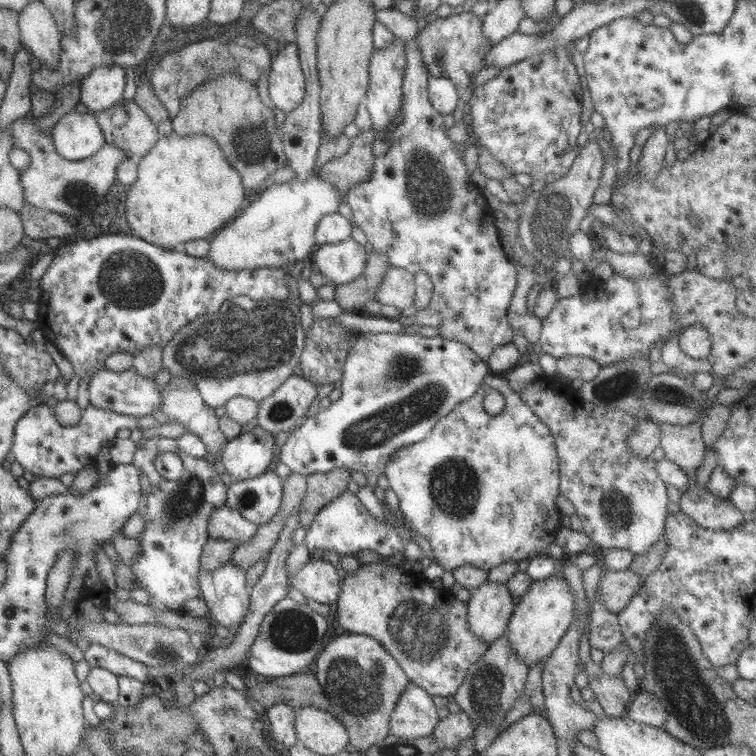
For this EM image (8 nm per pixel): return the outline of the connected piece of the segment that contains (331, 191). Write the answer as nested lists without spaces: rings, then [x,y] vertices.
[[[316,174],[310,175],[304,182],[291,181],[271,185],[260,189],[259,199],[247,205],[238,216],[226,224],[211,237],[211,249],[205,257],[224,270],[257,269],[264,267],[286,267],[298,260],[308,261],[317,247],[315,231],[317,223],[326,215],[338,212],[340,204],[345,201],[335,184],[322,180]]]

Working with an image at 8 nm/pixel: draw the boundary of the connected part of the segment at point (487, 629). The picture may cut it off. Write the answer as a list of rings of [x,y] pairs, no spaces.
[[[490,579],[471,590],[467,605],[472,634],[488,644],[500,639],[508,630],[516,599],[507,583],[495,583]]]

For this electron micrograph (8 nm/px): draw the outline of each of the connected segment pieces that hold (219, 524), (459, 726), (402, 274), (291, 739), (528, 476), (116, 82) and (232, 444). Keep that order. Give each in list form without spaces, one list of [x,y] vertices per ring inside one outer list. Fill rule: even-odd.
[[[226,505],[214,510],[208,521],[208,534],[217,541],[234,541],[242,544],[254,536],[257,524],[244,518],[236,509]]]
[[[460,710],[460,713],[452,713],[440,720],[431,737],[444,749],[452,750],[459,746],[459,741],[471,738],[473,732],[473,722]]]
[[[389,268],[378,287],[376,299],[382,305],[394,306],[400,311],[412,306],[415,301],[415,275],[402,268]]]
[[[278,704],[266,710],[267,736],[283,750],[294,746],[298,740],[294,726],[296,710],[292,706]]]
[[[492,373],[491,376],[485,378],[482,386],[478,387],[477,393],[472,398],[459,404],[453,413],[446,414],[446,417],[440,418],[438,423],[432,428],[430,437],[424,438],[421,442],[416,442],[408,447],[394,453],[394,457],[390,463],[386,465],[384,476],[390,482],[392,489],[400,500],[400,510],[406,524],[428,538],[432,546],[434,562],[440,565],[446,572],[453,572],[460,566],[471,565],[476,568],[489,572],[492,568],[502,565],[504,562],[512,560],[519,562],[521,560],[532,559],[539,555],[546,555],[549,544],[555,542],[556,533],[562,527],[563,513],[556,506],[556,498],[560,495],[559,484],[559,459],[555,446],[554,437],[552,437],[550,429],[546,424],[538,419],[534,411],[522,400],[522,397],[507,384],[506,377],[498,377],[498,373]],[[487,390],[498,390],[505,398],[505,408],[501,414],[488,414],[483,409],[482,400]]]
[[[113,65],[95,66],[90,76],[84,78],[80,84],[80,102],[90,112],[98,113],[106,110],[117,101],[123,100],[124,89],[127,84],[127,74],[124,67]]]
[[[257,425],[250,432],[229,440],[220,458],[233,481],[256,478],[269,471],[277,451],[275,436]]]

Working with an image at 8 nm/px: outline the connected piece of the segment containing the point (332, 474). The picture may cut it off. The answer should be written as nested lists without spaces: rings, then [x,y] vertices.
[[[340,468],[310,474],[306,495],[299,506],[299,526],[308,529],[323,506],[347,492],[351,475],[351,472]]]

